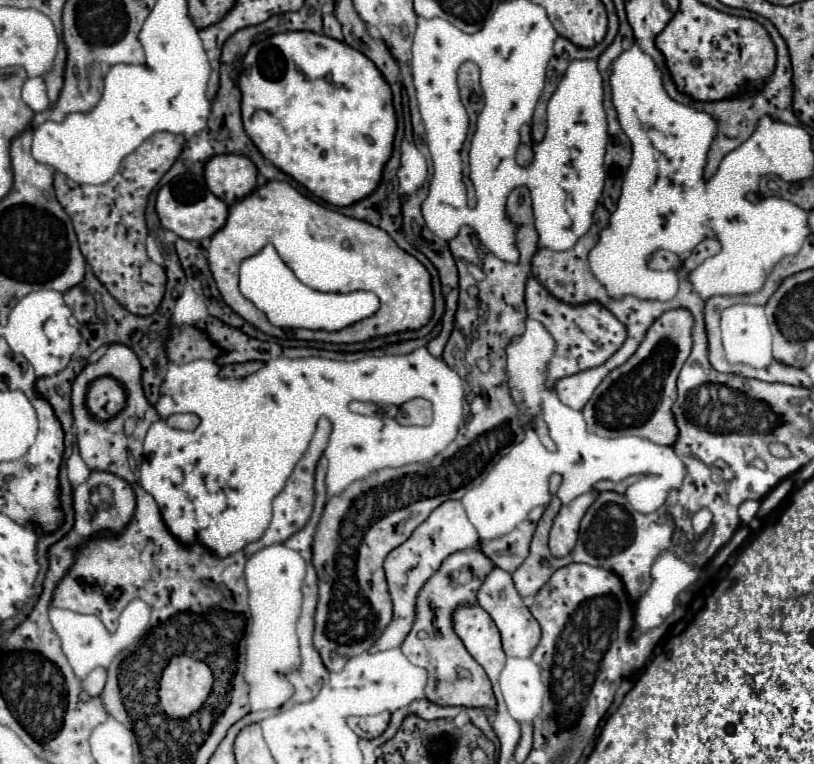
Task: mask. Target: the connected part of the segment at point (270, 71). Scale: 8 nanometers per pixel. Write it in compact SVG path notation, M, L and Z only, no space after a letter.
M310 31L278 33L264 41L254 43L248 49L248 53L244 57L244 69L240 75L240 89L242 89L242 121L246 125L246 133L250 133L250 139L254 141L254 145L258 145L260 153L268 161L272 161L278 169L282 169L284 173L294 177L300 185L304 185L316 197L320 197L326 203L336 205L336 207L348 207L352 203L362 201L364 197L368 197L378 187L378 183L382 179L382 169L392 155L392 143L394 143L394 135L396 135L396 111L394 111L394 103L392 103L390 85L382 77L380 69L364 53L358 53L356 49L350 49L350 45L336 41L332 37L320 35L320 33L310 33Z

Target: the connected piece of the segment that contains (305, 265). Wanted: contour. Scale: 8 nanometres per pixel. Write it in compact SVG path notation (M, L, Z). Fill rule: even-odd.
M268 181L264 187L258 187L254 193L250 193L250 197L244 197L230 207L226 225L210 239L208 249L210 271L216 279L222 299L244 321L268 335L284 337L284 331L270 325L268 317L238 289L240 261L256 255L268 243L276 247L282 261L310 289L332 293L364 289L378 295L382 305L374 317L350 325L338 333L322 333L322 341L326 343L360 343L380 335L416 331L432 319L434 293L428 269L416 257L400 249L384 229L326 209L324 205L296 191L286 181ZM344 239L350 241L350 249L342 247Z

